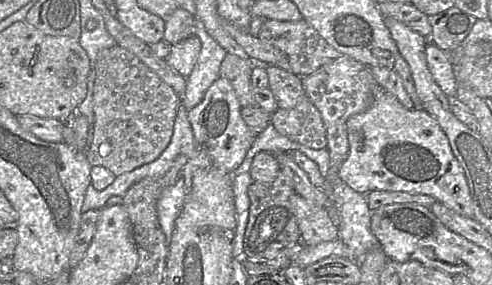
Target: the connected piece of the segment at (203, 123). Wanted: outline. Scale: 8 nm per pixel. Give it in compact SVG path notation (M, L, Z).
M219 76L205 92L201 102L187 110L187 118L196 140L207 151L217 168L232 175L244 160L257 136L245 124L241 109L231 83Z

